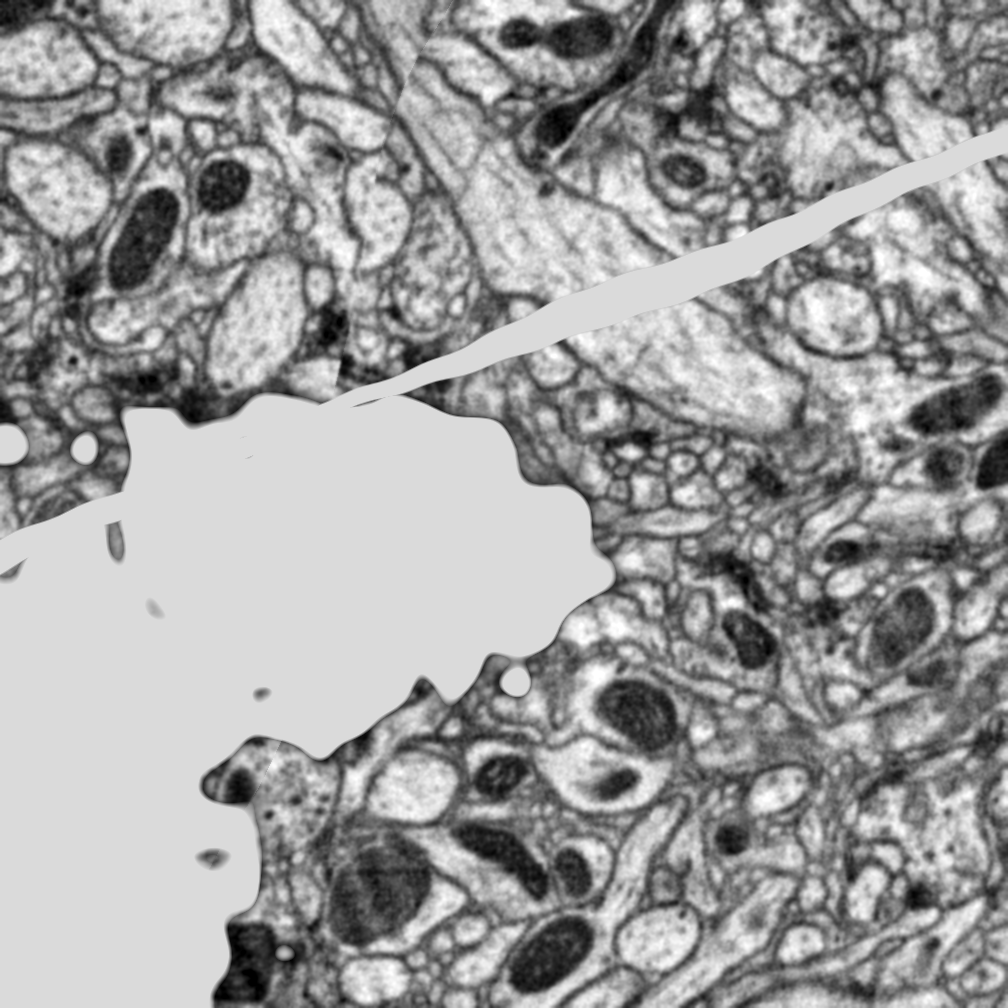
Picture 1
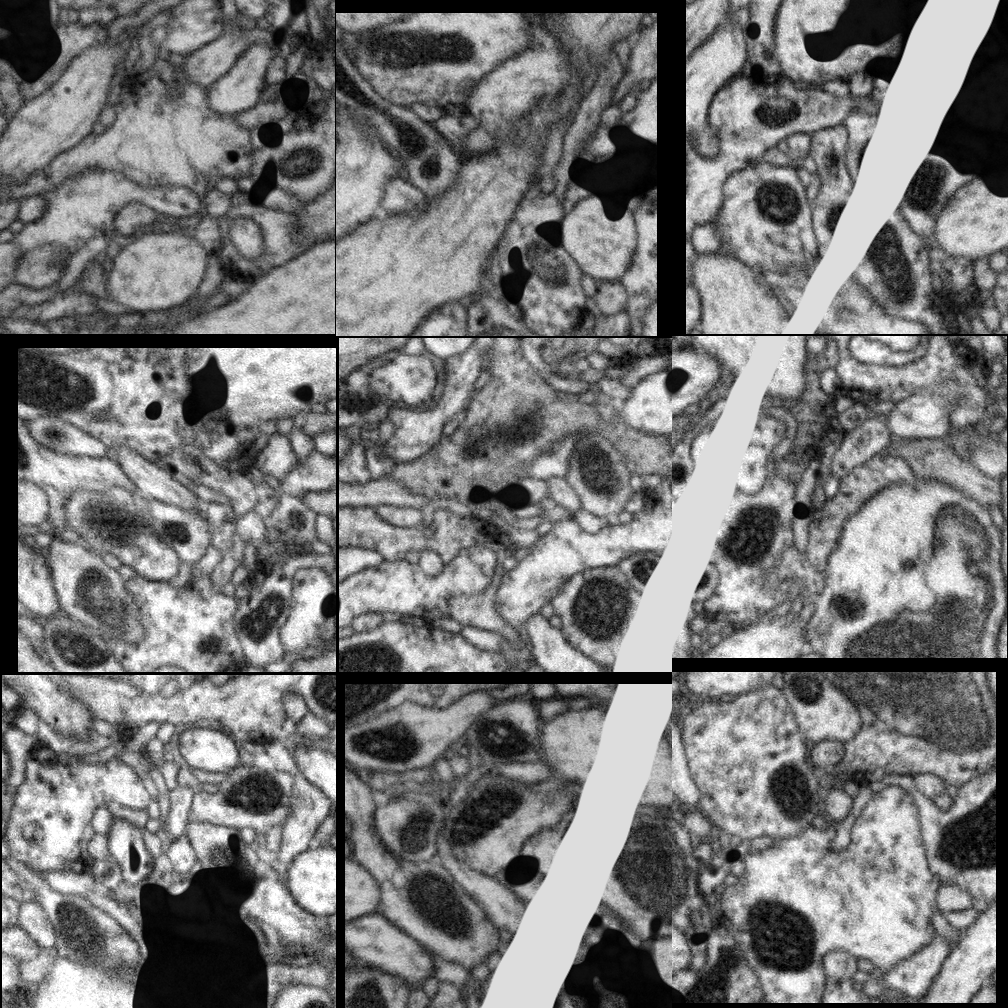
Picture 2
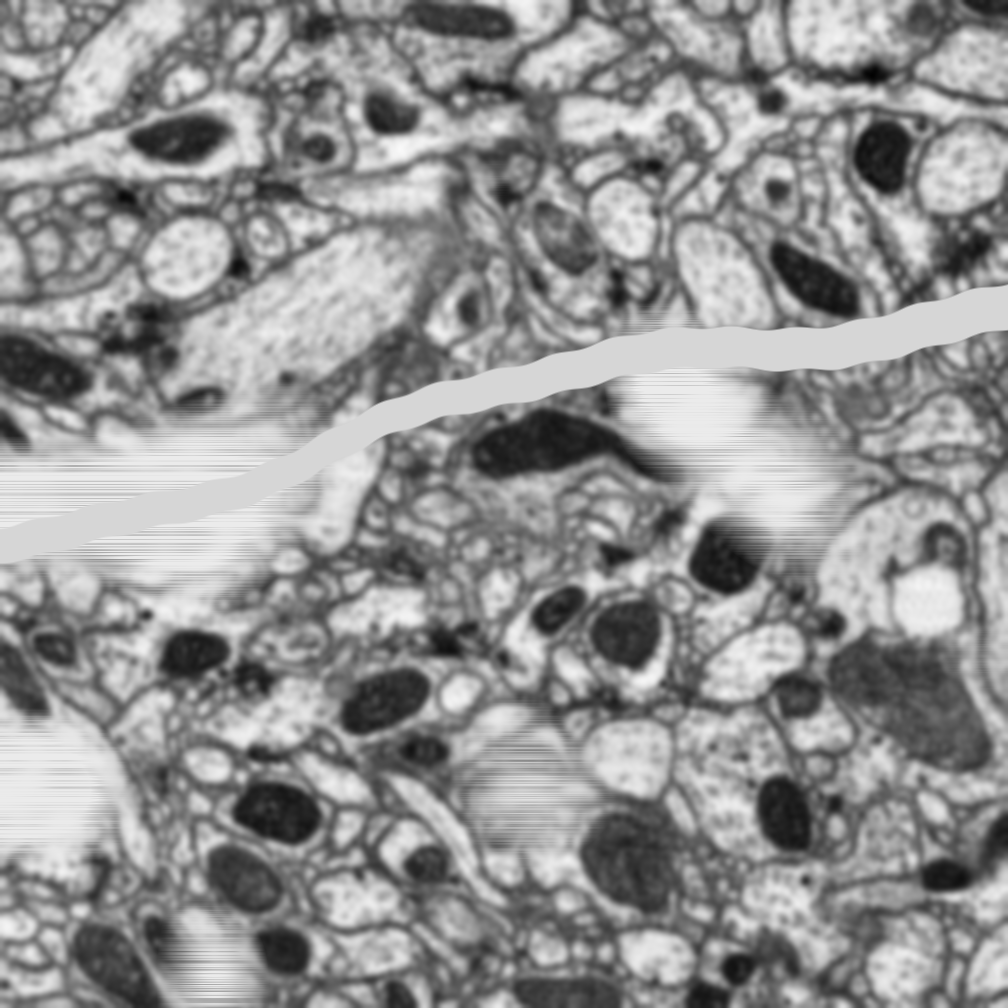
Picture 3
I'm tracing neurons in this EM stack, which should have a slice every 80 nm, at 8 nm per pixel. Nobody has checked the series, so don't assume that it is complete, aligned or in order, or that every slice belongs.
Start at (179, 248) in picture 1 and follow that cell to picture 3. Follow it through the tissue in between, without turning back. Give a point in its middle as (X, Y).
(845, 215)

